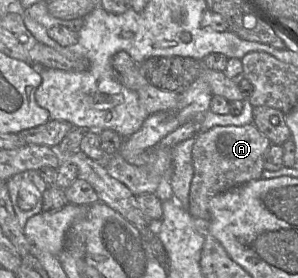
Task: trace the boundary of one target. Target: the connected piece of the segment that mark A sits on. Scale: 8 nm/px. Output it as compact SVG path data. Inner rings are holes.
M254 124L214 126L195 137L192 149L193 178L187 211L195 219L208 221L210 200L228 189L262 178L264 155L271 142Z

